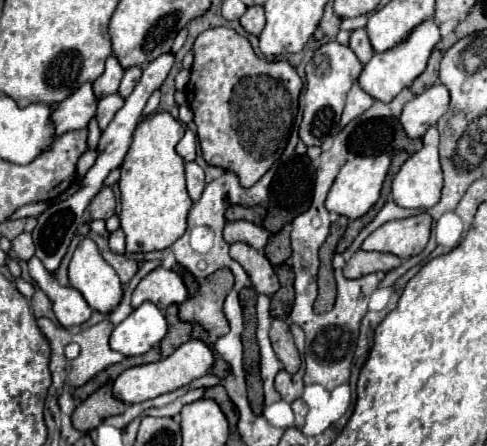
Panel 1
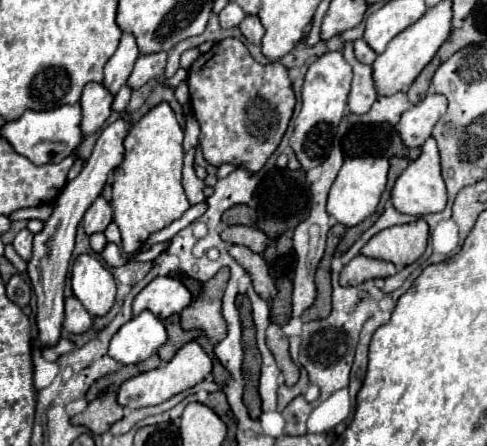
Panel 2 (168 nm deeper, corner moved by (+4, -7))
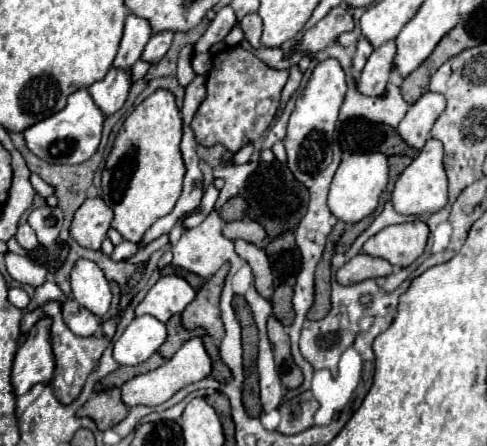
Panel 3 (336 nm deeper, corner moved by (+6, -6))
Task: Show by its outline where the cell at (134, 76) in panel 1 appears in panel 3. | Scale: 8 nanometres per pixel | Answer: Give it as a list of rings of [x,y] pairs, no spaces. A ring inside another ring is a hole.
[[[170,30],[156,32],[156,34],[150,38],[150,42],[146,44],[144,54],[142,54],[142,60],[150,62],[150,64],[156,64],[156,62],[168,52],[168,48],[170,48],[170,44],[172,44],[172,36],[174,36],[174,34],[172,34]]]

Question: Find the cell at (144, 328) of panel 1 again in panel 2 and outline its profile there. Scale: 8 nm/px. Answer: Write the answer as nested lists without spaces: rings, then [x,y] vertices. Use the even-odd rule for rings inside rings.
[[[142,311],[124,323],[110,341],[108,355],[122,365],[146,361],[166,343],[164,323],[150,311]]]

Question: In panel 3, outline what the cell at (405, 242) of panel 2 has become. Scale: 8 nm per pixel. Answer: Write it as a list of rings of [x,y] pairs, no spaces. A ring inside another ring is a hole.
[[[420,220],[380,230],[364,244],[364,254],[388,260],[392,266],[410,266],[426,248],[428,226]]]

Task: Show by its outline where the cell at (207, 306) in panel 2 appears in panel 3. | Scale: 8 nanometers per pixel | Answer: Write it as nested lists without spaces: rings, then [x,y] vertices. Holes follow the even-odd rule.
[[[226,262],[212,278],[208,278],[204,282],[204,286],[198,290],[194,302],[190,302],[186,306],[186,310],[182,312],[182,324],[184,328],[192,330],[192,328],[206,328],[206,332],[220,342],[224,338],[224,324],[220,320],[220,308],[218,308],[218,300],[220,300],[220,292],[224,286],[224,278],[230,270],[230,264]]]

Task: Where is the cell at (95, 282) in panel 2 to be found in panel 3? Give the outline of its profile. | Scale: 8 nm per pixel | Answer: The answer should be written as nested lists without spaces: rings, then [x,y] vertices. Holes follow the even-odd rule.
[[[78,260],[72,268],[70,280],[74,300],[98,318],[102,318],[112,302],[112,290],[108,288],[104,272],[90,260]]]

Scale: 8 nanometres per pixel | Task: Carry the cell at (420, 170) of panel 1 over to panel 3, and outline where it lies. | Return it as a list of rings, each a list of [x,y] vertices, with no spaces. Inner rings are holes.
[[[428,140],[426,146],[420,150],[420,154],[414,158],[414,162],[400,174],[400,178],[394,184],[392,190],[392,204],[398,214],[424,214],[424,212],[438,212],[448,202],[448,180],[442,166],[442,142],[440,140]]]

